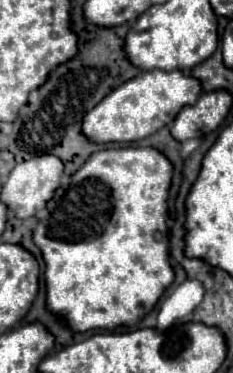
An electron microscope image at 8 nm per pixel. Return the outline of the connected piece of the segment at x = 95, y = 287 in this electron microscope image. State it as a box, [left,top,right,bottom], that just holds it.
[34,148,174,332]

